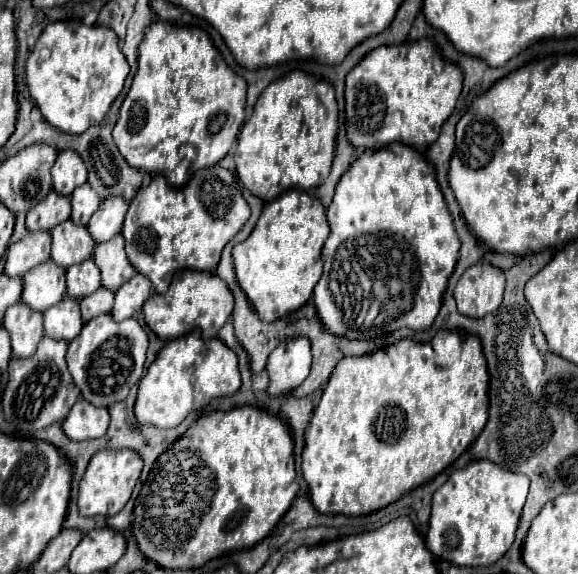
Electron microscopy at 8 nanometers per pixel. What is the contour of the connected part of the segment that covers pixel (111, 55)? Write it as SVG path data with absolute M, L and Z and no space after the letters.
M57 21L47 25L31 49L25 66L25 81L29 95L43 113L43 119L51 127L69 135L77 135L81 131L87 131L93 123L101 123L115 97L121 93L127 75L129 65L119 49L117 35L113 35L109 27L87 27L81 21Z

